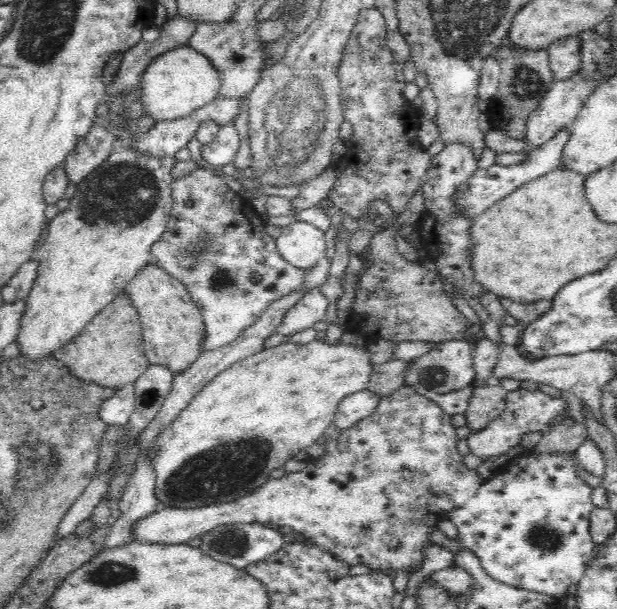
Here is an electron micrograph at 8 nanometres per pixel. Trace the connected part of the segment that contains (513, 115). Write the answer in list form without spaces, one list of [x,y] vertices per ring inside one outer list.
[[[501,45],[493,58],[501,68],[501,78],[497,93],[491,98],[489,116],[492,129],[511,139],[523,140],[527,135],[527,118],[539,105],[541,99],[554,81],[547,50],[529,50],[521,47]]]

